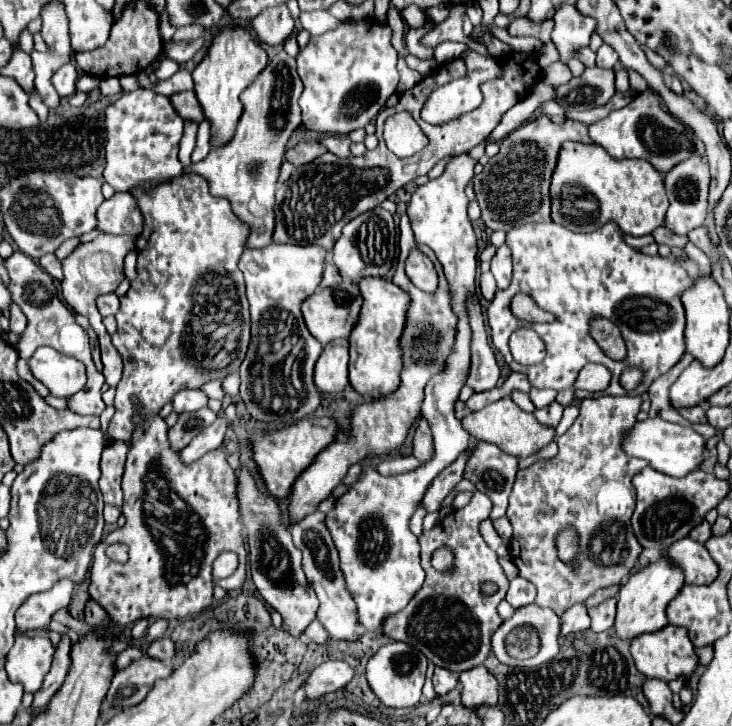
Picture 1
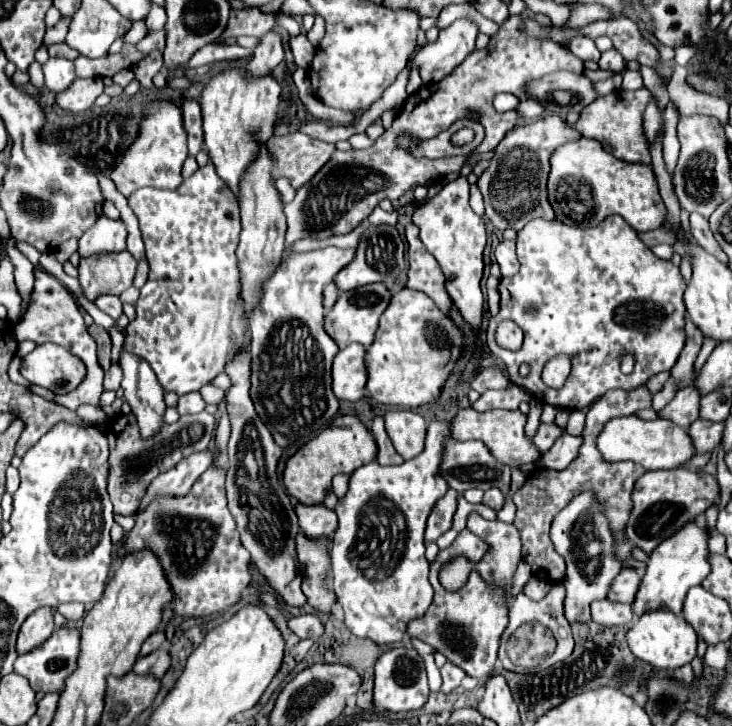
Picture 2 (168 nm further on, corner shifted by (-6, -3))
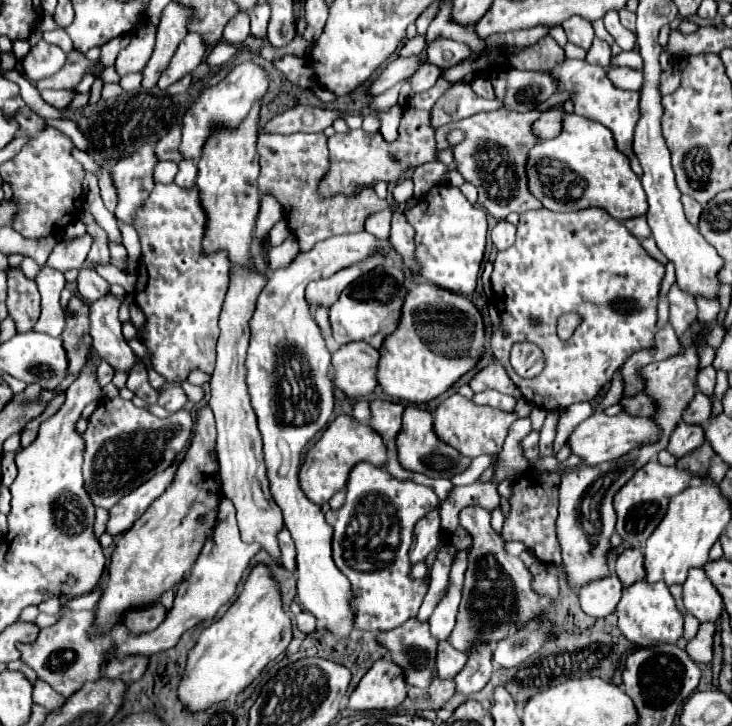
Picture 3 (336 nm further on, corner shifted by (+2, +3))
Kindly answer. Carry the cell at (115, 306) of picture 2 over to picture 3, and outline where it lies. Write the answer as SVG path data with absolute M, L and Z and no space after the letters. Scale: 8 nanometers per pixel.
M81 269L77 277L77 287L81 297L89 303L97 301L97 297L103 297L109 291L109 283L101 275L97 275L95 269Z

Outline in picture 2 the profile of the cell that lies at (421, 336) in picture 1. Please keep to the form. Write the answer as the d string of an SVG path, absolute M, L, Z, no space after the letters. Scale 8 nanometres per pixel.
M409 223L405 227L405 239L409 243L409 279L407 279L407 287L427 293L433 299L433 303L445 315L449 315L451 313L451 297L445 289L445 275L443 275L441 267L435 263L433 255L429 255L429 251L425 251L425 247L419 239L417 225Z

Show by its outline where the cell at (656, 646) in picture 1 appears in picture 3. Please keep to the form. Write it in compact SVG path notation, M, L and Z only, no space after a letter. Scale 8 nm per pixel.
M643 579L635 581L631 587L623 587L615 613L619 617L621 633L637 647L677 643L677 639L683 635L683 615L665 583L649 583Z

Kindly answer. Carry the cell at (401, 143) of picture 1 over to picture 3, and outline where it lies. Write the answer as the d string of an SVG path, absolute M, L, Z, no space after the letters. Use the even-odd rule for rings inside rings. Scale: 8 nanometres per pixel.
M497 109L489 113L477 113L453 125L443 125L441 129L435 131L437 147L453 151L457 171L463 175L465 181L477 187L479 205L495 219L505 219L513 211L525 213L529 209L541 209L541 203L527 189L527 173L525 173L527 153L539 141L531 133L531 125L537 117L539 117L537 111L509 113L505 109ZM453 129L461 129L465 133L465 139L455 147L451 147L447 141L447 133Z

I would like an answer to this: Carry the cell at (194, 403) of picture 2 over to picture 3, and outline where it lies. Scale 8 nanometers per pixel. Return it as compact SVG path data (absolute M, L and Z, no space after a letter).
M173 385L173 387L163 387L159 391L157 405L165 407L169 413L175 413L175 411L179 411L185 405L185 401L187 401L187 397L185 397L183 389L177 387L177 385Z

